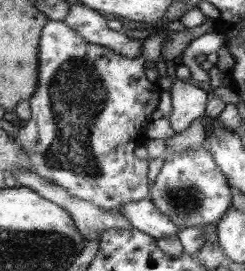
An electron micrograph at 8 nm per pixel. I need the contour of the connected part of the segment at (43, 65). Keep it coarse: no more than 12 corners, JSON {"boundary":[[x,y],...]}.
{"boundary":[[47,19],[17,140],[107,211],[149,195],[145,57]]}

